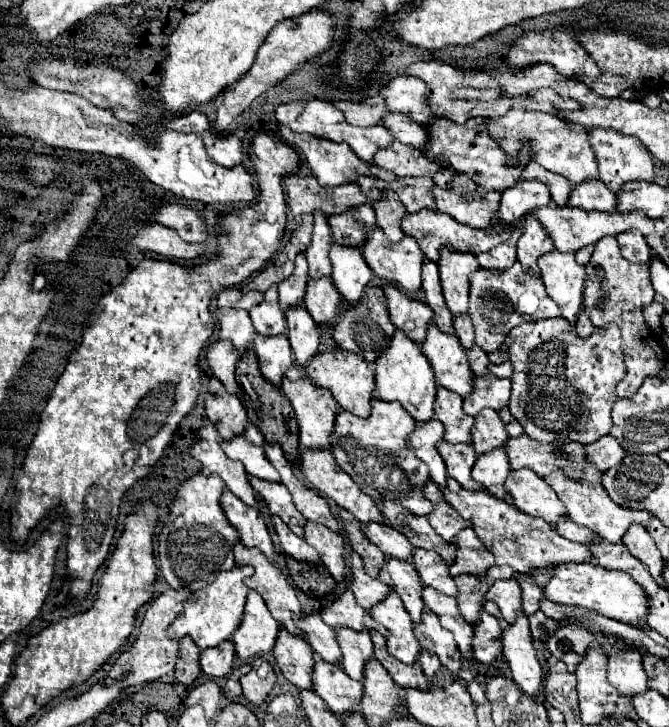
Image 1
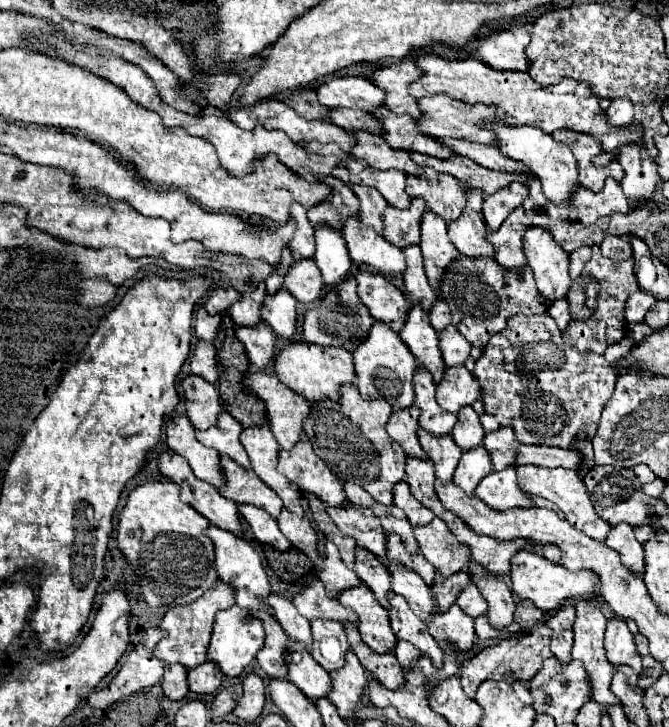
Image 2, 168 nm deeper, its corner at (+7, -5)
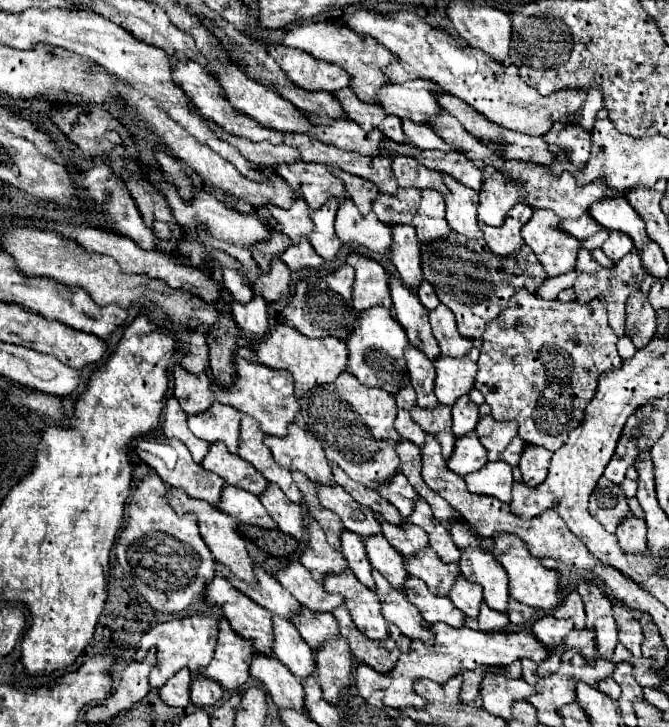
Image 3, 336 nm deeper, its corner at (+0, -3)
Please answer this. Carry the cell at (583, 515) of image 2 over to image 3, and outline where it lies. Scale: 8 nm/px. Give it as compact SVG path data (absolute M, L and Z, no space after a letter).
M532 445L526 447L526 451L520 459L520 465L518 465L526 485L534 487L546 479L552 456L553 453L544 447L532 447Z

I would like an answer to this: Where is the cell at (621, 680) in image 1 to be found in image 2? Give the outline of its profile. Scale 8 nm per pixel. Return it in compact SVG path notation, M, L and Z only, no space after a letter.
M609 619L605 633L605 651L613 667L617 665L641 665L633 633L629 631L625 619Z

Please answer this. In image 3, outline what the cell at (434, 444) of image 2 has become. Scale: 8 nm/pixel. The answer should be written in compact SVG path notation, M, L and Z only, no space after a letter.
M440 405L440 411L424 411L420 407L412 409L412 419L438 443L442 445L442 455L446 459L452 457L454 445L456 445L456 435L452 435L452 415L446 405Z

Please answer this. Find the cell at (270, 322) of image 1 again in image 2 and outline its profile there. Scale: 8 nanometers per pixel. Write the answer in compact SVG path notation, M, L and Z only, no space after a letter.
M259 285L253 293L243 293L239 301L229 307L229 315L237 325L255 325L261 321L261 301L265 299L265 285Z

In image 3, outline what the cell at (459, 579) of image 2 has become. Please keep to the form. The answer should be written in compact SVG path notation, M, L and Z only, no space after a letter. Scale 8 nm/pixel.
M428 547L428 551L422 551L420 555L414 555L408 559L408 571L412 571L414 577L428 583L428 589L438 595L446 597L452 591L452 585L460 577L458 563L446 565L440 561L440 557Z

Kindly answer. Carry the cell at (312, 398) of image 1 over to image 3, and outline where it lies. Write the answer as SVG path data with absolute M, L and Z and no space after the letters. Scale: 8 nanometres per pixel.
M244 357L234 359L236 363L236 381L230 389L222 389L216 383L212 383L212 389L216 393L216 401L236 407L238 411L258 419L260 429L266 435L284 437L288 435L288 423L294 423L294 417L300 413L300 399L294 395L294 379L288 371L270 369L260 363L250 363Z

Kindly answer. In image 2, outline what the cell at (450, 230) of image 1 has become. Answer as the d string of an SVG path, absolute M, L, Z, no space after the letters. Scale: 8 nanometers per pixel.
M413 197L409 209L387 207L383 211L383 237L397 247L419 243L423 213L425 213L425 201L421 201L421 197Z

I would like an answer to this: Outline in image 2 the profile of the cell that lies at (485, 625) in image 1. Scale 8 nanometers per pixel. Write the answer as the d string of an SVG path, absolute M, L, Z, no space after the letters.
M451 605L445 613L435 613L429 617L427 629L433 633L433 639L441 645L441 649L453 647L457 653L467 655L473 647L473 619L469 619L457 605Z

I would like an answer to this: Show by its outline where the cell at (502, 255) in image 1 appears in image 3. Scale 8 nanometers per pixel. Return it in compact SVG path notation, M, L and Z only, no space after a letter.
M444 175L444 183L450 187L450 195L444 195L448 225L456 233L460 233L468 239L482 237L482 231L480 231L478 219L476 219L478 191L462 185L460 181L452 179L450 175Z

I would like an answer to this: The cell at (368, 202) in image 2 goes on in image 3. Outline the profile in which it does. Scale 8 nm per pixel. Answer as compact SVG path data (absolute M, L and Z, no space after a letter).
M330 167L330 171L344 181L344 187L346 187L348 195L352 197L354 205L356 205L362 213L370 213L370 211L372 211L370 205L372 205L372 201L374 201L376 195L378 195L376 185L372 185L370 181L364 181L362 177L354 177L354 175L350 175L350 173L344 173L344 171L338 169L338 167Z

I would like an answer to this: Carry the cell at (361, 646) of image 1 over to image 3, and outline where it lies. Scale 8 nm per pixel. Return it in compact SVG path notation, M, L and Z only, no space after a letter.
M304 607L304 615L300 615L300 619L292 619L292 623L300 631L302 639L314 651L318 651L324 645L326 639L332 639L332 637L340 635L338 621L332 613L316 613L316 611L308 611Z

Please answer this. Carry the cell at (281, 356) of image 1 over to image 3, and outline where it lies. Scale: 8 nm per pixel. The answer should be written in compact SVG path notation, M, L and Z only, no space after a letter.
M254 295L252 303L240 305L232 303L232 313L242 331L252 335L254 339L262 339L270 331L270 317L266 309L266 301L260 299L260 295Z

